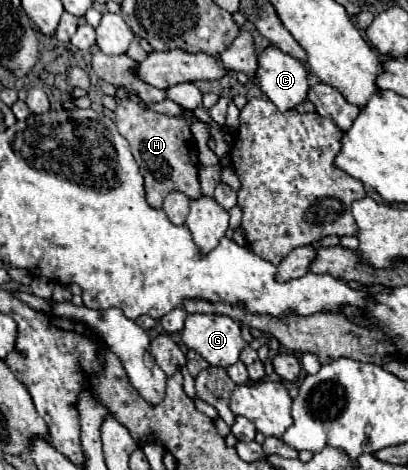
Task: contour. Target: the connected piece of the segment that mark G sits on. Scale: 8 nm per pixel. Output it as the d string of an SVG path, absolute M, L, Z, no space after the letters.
M189 314L185 320L185 328L181 332L181 340L187 348L201 354L211 366L219 368L235 364L239 360L239 352L243 350L243 346L247 346L247 342L241 338L239 324L233 318L221 314Z

